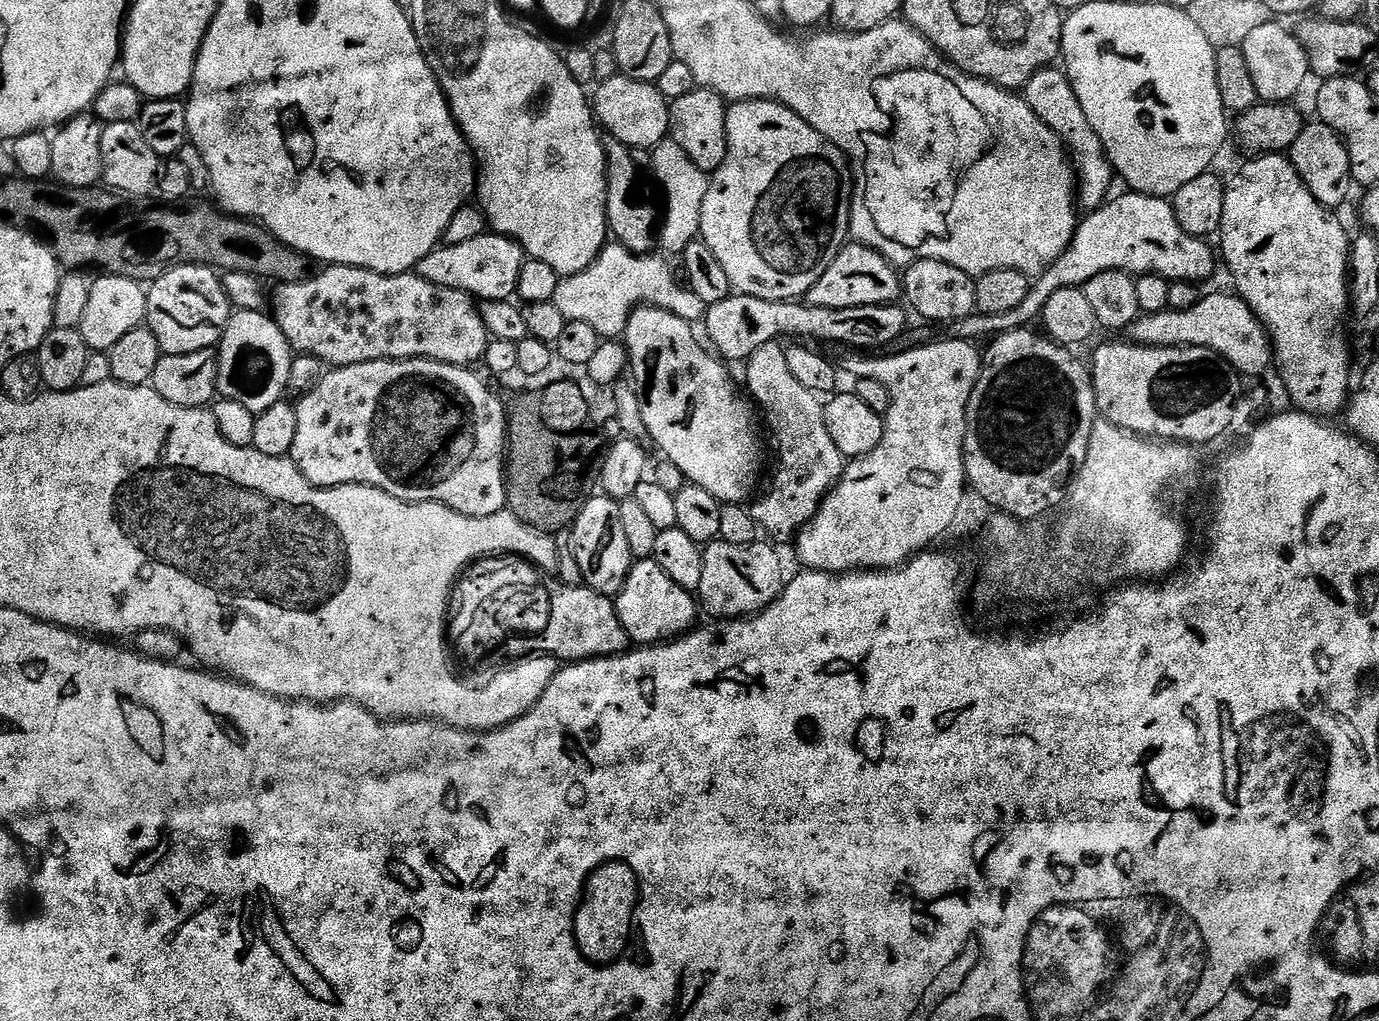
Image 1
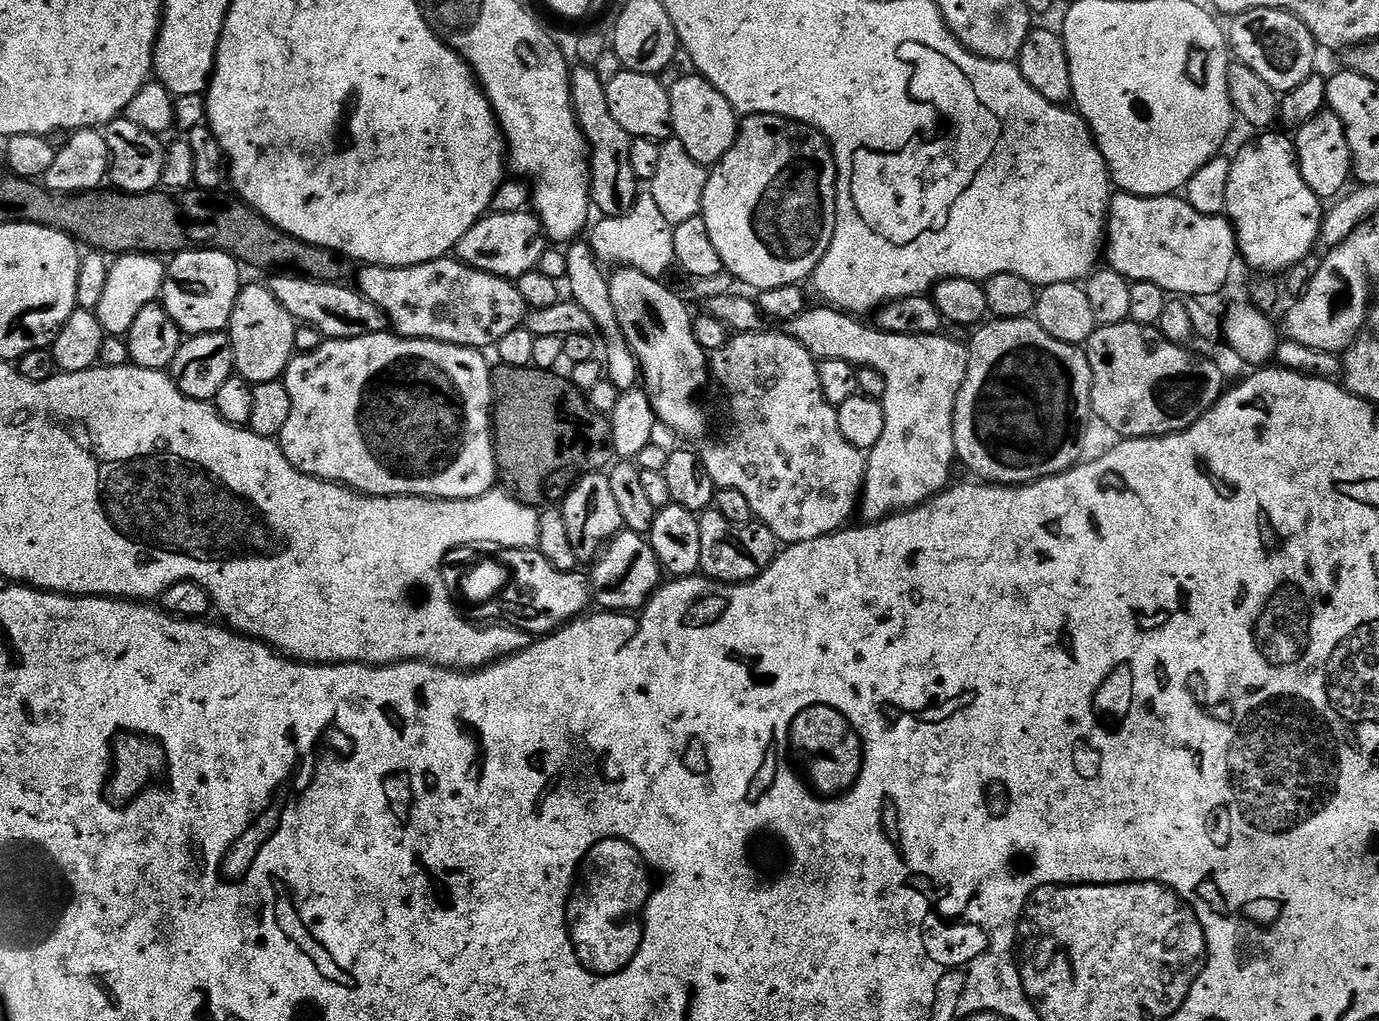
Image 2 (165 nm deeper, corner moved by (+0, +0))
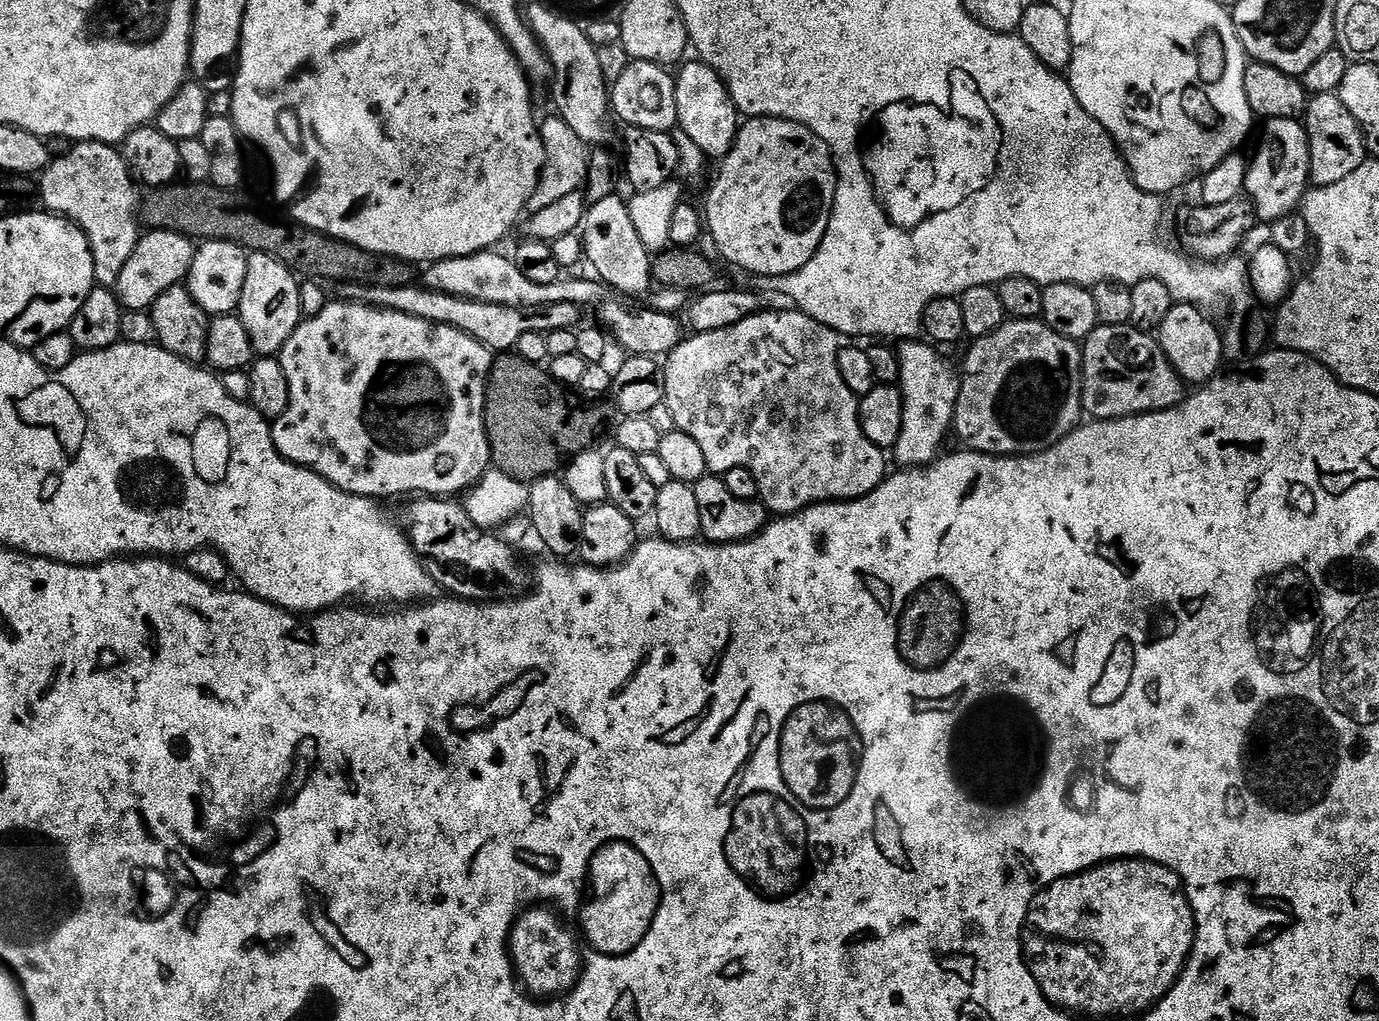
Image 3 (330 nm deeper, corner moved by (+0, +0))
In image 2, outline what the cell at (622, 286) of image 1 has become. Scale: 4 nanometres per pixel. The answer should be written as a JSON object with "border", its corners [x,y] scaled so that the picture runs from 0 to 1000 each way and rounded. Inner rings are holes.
{"border":[[[471,188],[462,193],[460,202],[454,211],[436,213],[434,219],[429,222],[426,238],[432,254],[437,260],[463,263],[470,271],[479,273],[489,260],[489,222],[479,209]]]}

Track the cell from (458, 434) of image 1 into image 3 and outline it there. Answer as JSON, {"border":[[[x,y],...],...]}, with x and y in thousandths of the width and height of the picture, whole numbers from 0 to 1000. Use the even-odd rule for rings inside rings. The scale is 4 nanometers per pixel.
{"border":[[[238,296],[230,310],[218,312],[202,346],[207,374],[210,374],[210,398],[207,405],[197,412],[197,432],[204,447],[218,458],[230,462],[234,470],[252,482],[255,486],[296,486],[305,482],[308,487],[328,488],[330,482],[336,483],[347,474],[357,454],[357,442],[351,416],[351,383],[354,380],[354,363],[357,360],[358,346],[350,335],[329,323],[326,319],[318,319],[305,311],[297,311],[291,306],[282,306],[278,302],[269,302],[267,298]]]}

